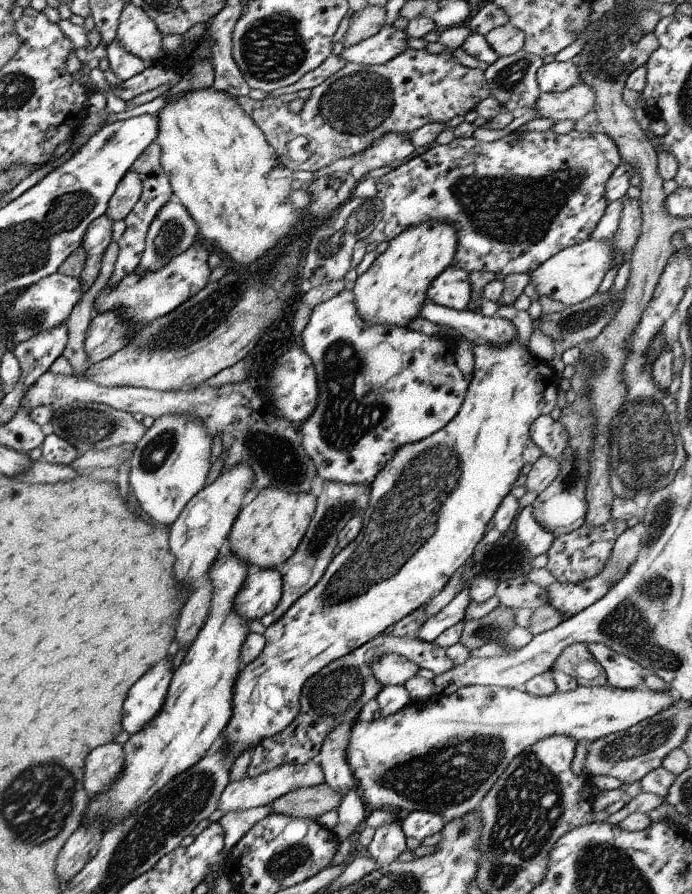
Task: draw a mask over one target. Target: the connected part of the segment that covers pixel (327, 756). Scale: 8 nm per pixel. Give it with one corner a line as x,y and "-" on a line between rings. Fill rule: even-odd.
337,724
333,732
325,736
321,742
321,750
316,757
316,762
324,775
324,784
335,789
339,798
347,794
347,790
354,788
352,774
345,762
345,748
349,742
349,732
352,724

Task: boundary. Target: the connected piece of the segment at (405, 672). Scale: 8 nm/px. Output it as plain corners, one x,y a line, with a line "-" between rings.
385,654
373,660
371,675
373,680
380,686
403,685
409,678
415,676
418,667
397,654

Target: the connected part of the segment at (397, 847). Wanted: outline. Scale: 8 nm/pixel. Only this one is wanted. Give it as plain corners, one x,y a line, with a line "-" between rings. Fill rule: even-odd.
393,819
379,828
369,845
362,850
369,859
372,859
379,868
397,861
399,854
406,850
404,833
400,828
400,821

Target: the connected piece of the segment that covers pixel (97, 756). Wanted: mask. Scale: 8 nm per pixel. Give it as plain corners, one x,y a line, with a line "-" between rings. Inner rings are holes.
112,742
95,748
85,758
83,766
83,788
89,800
97,798
101,792
111,788
111,784
121,774
125,752
121,745

